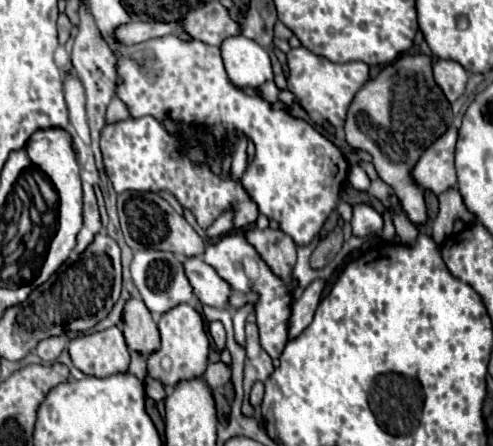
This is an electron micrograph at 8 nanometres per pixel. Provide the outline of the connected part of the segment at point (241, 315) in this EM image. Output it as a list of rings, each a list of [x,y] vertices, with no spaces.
[[[246,302],[242,308],[238,308],[234,312],[234,334],[236,334],[236,340],[242,344],[246,338],[244,338],[244,326],[246,326],[246,318],[248,314],[254,312],[254,304]]]

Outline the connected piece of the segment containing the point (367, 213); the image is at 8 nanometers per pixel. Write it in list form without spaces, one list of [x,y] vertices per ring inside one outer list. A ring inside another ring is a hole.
[[[356,204],[354,206],[354,216],[352,216],[352,232],[354,236],[372,236],[378,234],[384,226],[382,214],[378,214],[372,206],[368,204]]]

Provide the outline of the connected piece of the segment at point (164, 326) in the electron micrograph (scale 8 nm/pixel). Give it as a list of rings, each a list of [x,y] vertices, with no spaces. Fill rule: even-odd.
[[[178,304],[162,314],[158,328],[162,336],[162,346],[148,356],[148,376],[160,380],[168,388],[174,388],[180,380],[202,376],[208,364],[208,336],[202,316],[192,306]]]

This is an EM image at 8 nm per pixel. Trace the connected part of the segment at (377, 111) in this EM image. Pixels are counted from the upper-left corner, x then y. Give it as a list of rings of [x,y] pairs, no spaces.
[[[422,52],[402,54],[394,64],[386,66],[378,78],[368,80],[356,92],[348,108],[344,122],[346,142],[354,150],[364,150],[372,156],[372,164],[378,176],[388,186],[392,186],[408,220],[414,226],[424,226],[428,222],[428,210],[424,204],[422,190],[412,176],[412,170],[420,160],[422,152],[438,136],[442,136],[448,124],[452,126],[452,122],[454,114],[450,102],[446,100],[444,92],[438,88],[432,76],[432,58]]]

